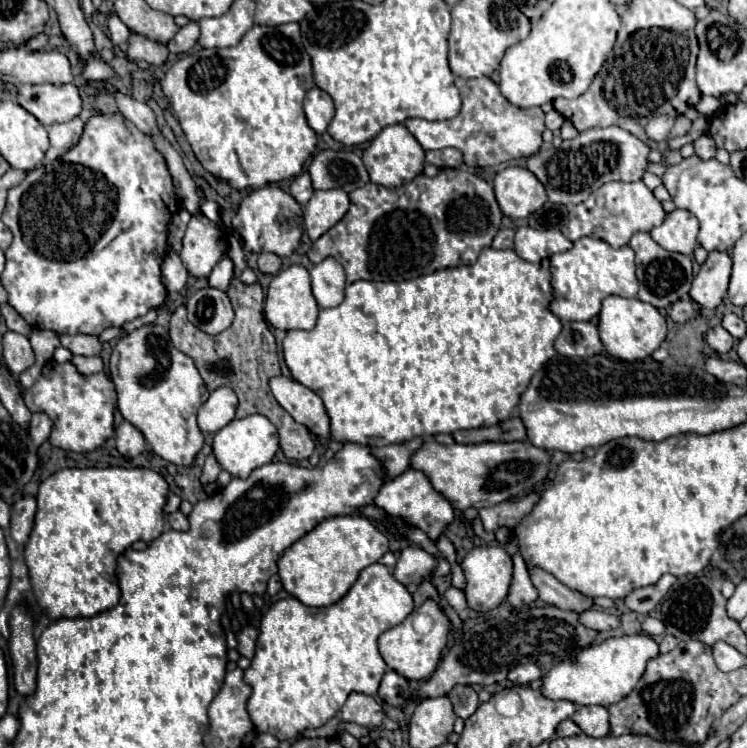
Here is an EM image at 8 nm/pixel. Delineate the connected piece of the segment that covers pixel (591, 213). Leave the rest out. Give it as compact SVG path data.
M609 182L593 192L585 202L573 206L569 212L569 240L575 242L581 236L605 240L607 244L621 248L627 246L635 232L649 232L665 220L665 210L653 192L641 182Z

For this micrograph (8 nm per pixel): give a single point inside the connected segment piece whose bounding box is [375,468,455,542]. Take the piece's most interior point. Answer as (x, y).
(411, 495)

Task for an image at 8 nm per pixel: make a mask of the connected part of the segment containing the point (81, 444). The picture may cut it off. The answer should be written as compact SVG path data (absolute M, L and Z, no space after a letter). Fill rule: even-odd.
M47 362L41 370L39 380L25 392L25 404L31 412L47 412L53 420L53 430L49 442L61 450L71 452L93 452L101 448L115 432L113 412L117 404L117 394L111 378L105 372L99 374L79 374L71 362L57 364Z

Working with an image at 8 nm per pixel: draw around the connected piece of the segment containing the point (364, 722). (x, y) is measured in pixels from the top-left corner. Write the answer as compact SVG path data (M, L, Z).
M353 692L341 708L341 718L345 722L355 722L355 724L365 726L369 730L379 728L383 716L385 716L385 712L373 696L357 694L357 692Z

